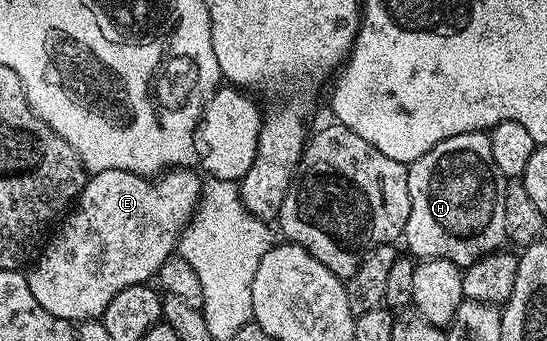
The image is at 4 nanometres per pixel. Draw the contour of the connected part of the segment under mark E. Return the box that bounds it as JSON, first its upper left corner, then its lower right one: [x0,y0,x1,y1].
[26,169,203,320]

